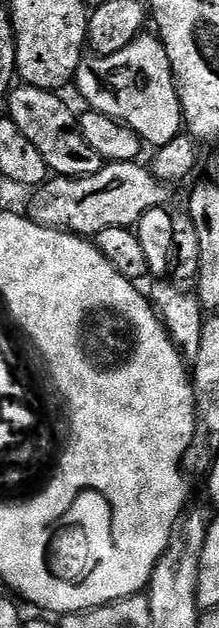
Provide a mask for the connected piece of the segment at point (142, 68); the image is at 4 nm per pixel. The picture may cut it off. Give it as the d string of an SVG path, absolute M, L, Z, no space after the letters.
M139 36L134 43L120 52L112 52L101 56L86 56L78 65L76 87L82 93L85 104L91 110L98 110L125 122L141 135L143 143L157 148L168 144L177 134L183 133L182 105L178 99L178 89L174 83L174 73L168 60L168 52L162 47L162 39L157 36Z

